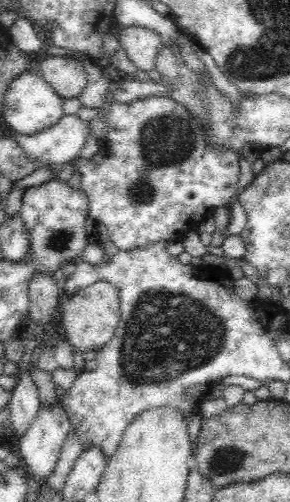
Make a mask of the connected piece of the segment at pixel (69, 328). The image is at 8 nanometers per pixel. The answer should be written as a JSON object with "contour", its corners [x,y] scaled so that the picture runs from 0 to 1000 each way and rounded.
{"contour":[[[352,558],[262,582],[238,594],[217,594],[203,627],[207,657],[262,701],[338,701],[390,671],[414,627],[403,574]]]}

